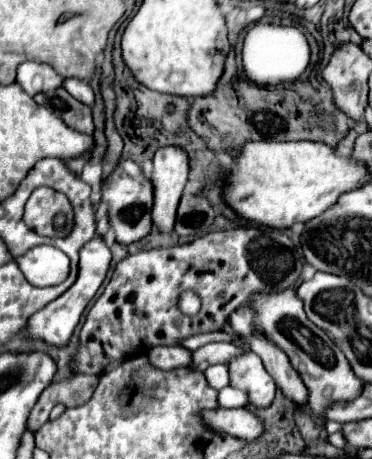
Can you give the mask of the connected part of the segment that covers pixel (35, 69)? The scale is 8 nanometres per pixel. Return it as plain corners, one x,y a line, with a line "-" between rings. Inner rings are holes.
24,62
18,68
16,82
24,88
24,92
34,96
38,92
48,92
48,90
60,88
64,84
64,78
50,64

